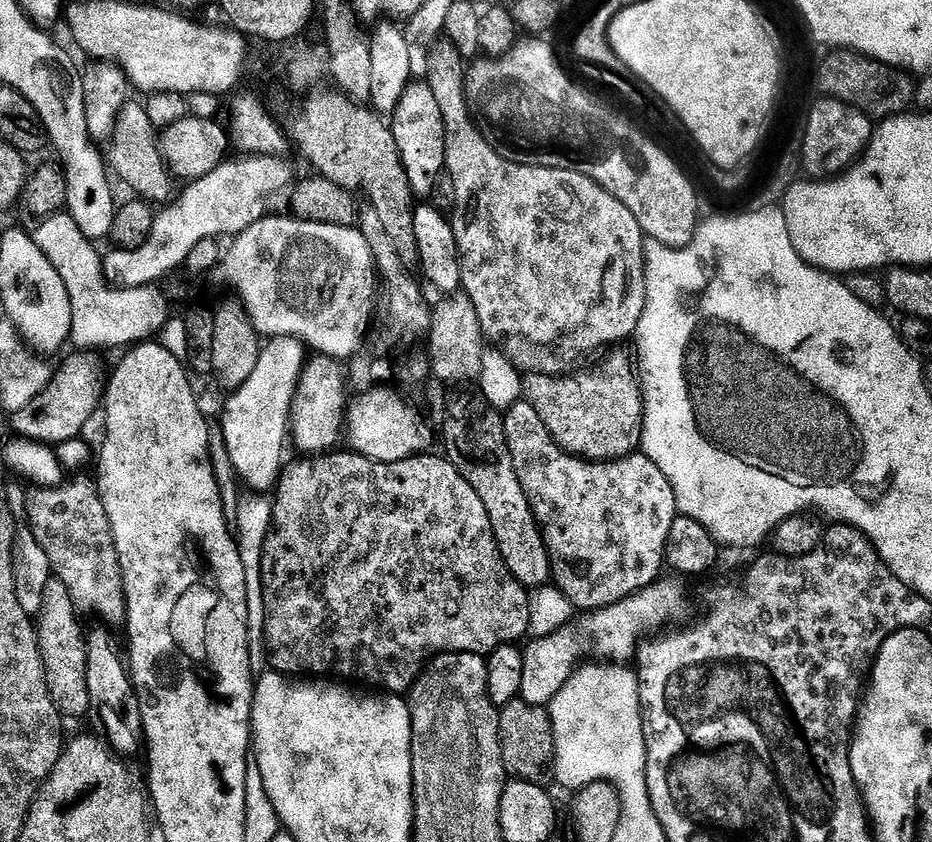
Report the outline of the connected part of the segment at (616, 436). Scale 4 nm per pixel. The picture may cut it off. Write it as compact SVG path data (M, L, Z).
M632 372L621 376L571 376L553 379L556 381L552 384L552 404L564 431L563 447L577 457L595 462L615 462L635 453L641 447L644 430L646 434L646 392L641 377Z

